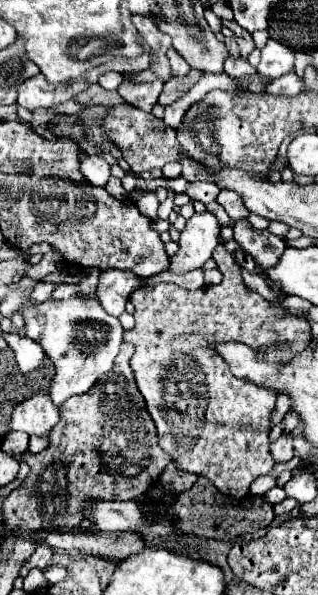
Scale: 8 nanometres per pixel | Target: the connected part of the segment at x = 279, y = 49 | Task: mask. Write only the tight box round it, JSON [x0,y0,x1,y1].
[257,38,295,78]

